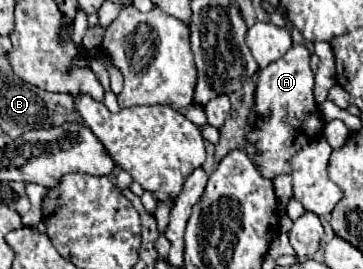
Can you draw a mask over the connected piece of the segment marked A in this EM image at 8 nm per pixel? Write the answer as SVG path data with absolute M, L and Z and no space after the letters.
M292 45L284 57L258 73L254 105L244 133L244 151L264 177L274 179L276 175L292 173L290 161L294 153L318 141L322 137L322 129L324 119L314 101L314 71L310 69L310 53L304 45Z

